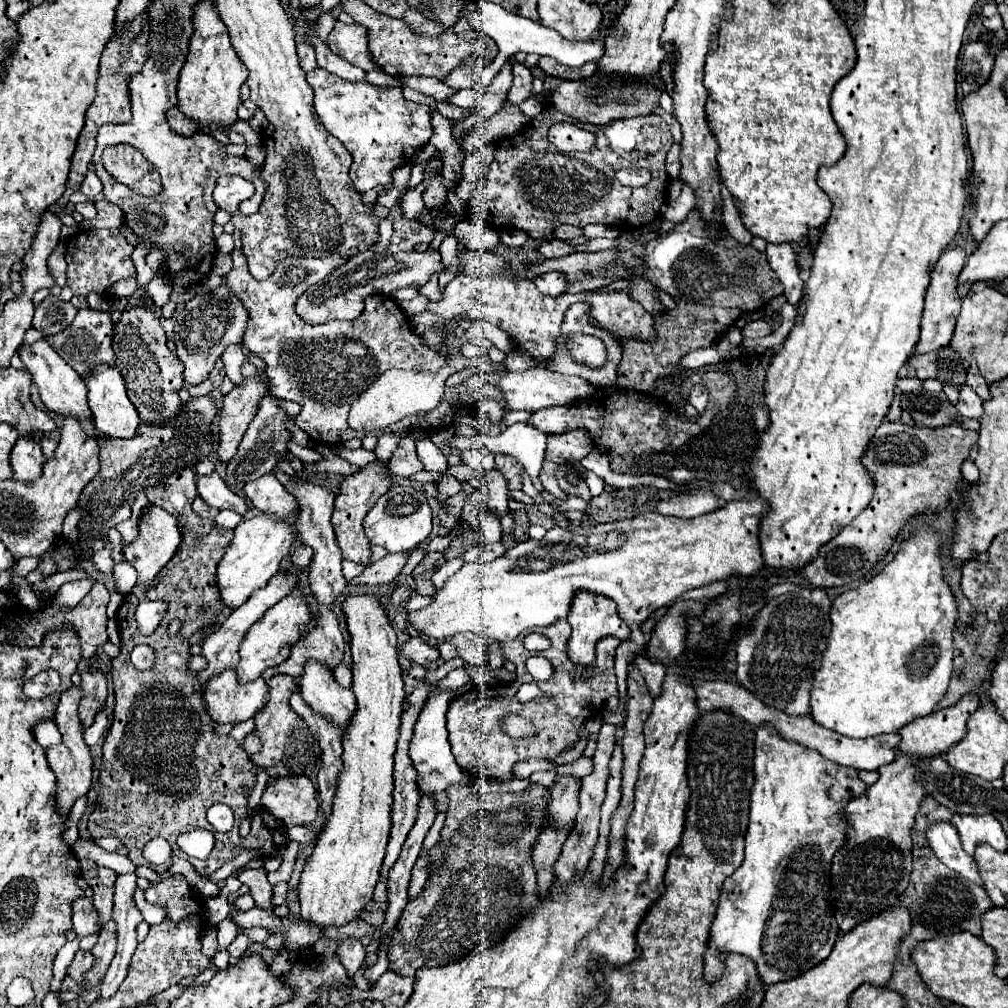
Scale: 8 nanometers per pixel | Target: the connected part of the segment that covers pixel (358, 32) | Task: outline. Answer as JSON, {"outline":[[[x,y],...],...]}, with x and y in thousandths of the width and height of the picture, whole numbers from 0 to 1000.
{"outline":[[[332,22],[324,44],[328,48],[328,52],[334,52],[338,58],[348,56],[348,62],[360,69],[374,69],[374,65],[370,63],[370,60],[366,60],[364,54],[364,32],[360,26],[356,24],[340,24],[340,22]]]}

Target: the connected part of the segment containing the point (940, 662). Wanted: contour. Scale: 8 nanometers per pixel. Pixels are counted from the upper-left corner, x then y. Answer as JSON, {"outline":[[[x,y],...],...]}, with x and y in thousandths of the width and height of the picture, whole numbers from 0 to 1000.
{"outline":[[[914,524],[894,540],[892,550],[874,569],[850,585],[832,589],[824,599],[824,629],[813,665],[807,669],[805,712],[842,732],[860,732],[876,726],[890,726],[908,712],[922,710],[938,690],[945,665],[945,623],[949,597],[936,577],[934,554],[930,550],[932,532]]]}

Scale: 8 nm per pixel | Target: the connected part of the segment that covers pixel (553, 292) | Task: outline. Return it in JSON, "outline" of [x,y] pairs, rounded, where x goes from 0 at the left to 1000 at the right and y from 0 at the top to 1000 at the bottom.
{"outline":[[[543,270],[533,274],[533,278],[529,278],[533,288],[537,292],[545,292],[545,294],[555,294],[557,290],[561,290],[561,276],[557,270]]]}

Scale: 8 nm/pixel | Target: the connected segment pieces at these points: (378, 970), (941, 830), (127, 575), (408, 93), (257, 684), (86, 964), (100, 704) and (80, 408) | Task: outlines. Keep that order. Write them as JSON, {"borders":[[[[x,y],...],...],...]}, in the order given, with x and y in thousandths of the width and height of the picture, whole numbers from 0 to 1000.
{"borders":[[[[388,929],[386,931],[380,931],[380,940],[376,942],[376,950],[374,950],[374,954],[368,958],[368,960],[364,960],[364,964],[362,964],[362,970],[366,973],[366,976],[370,978],[374,972],[376,972],[376,968],[384,962],[384,937],[388,935]]],[[[928,815],[918,823],[920,837],[924,839],[926,847],[943,863],[951,865],[959,873],[965,873],[967,877],[973,877],[973,871],[969,869],[969,857],[965,857],[965,851],[953,841],[953,833],[949,829],[949,823],[943,815]]],[[[120,558],[112,563],[112,573],[114,573],[114,587],[116,589],[128,589],[134,581],[134,573],[136,573],[136,567],[134,563],[128,560],[128,558]]],[[[400,85],[399,90],[400,90],[401,96],[404,99],[412,102],[416,102],[416,103],[422,103],[428,107],[429,111],[434,111],[433,100],[431,97],[418,93],[417,91],[410,89],[404,85]]],[[[231,665],[221,667],[219,671],[215,671],[215,675],[211,675],[211,679],[207,679],[207,687],[203,687],[203,704],[209,710],[209,714],[213,714],[215,718],[237,718],[243,716],[247,712],[251,712],[259,702],[263,702],[265,692],[267,692],[267,685],[265,685],[265,677],[261,673],[255,673],[247,679],[235,679],[235,669]]],[[[76,942],[72,954],[70,954],[68,960],[66,960],[66,966],[68,966],[74,974],[80,974],[80,972],[82,972],[82,966],[84,966],[90,958],[92,958],[92,946],[90,946],[90,944],[84,944],[84,942]]],[[[84,667],[80,671],[80,687],[82,687],[82,692],[78,696],[78,712],[84,724],[92,718],[96,706],[104,702],[104,694],[106,694],[104,671],[100,667]]],[[[39,337],[31,343],[23,343],[23,347],[19,349],[21,357],[25,359],[27,363],[27,369],[31,371],[31,379],[39,385],[39,391],[41,391],[41,397],[43,401],[47,403],[47,407],[55,409],[55,411],[61,411],[61,413],[72,413],[80,419],[80,425],[86,433],[90,435],[100,435],[102,431],[94,425],[92,421],[92,413],[88,409],[88,401],[86,401],[86,385],[84,385],[84,379],[82,375],[47,341],[47,337]]]]}

